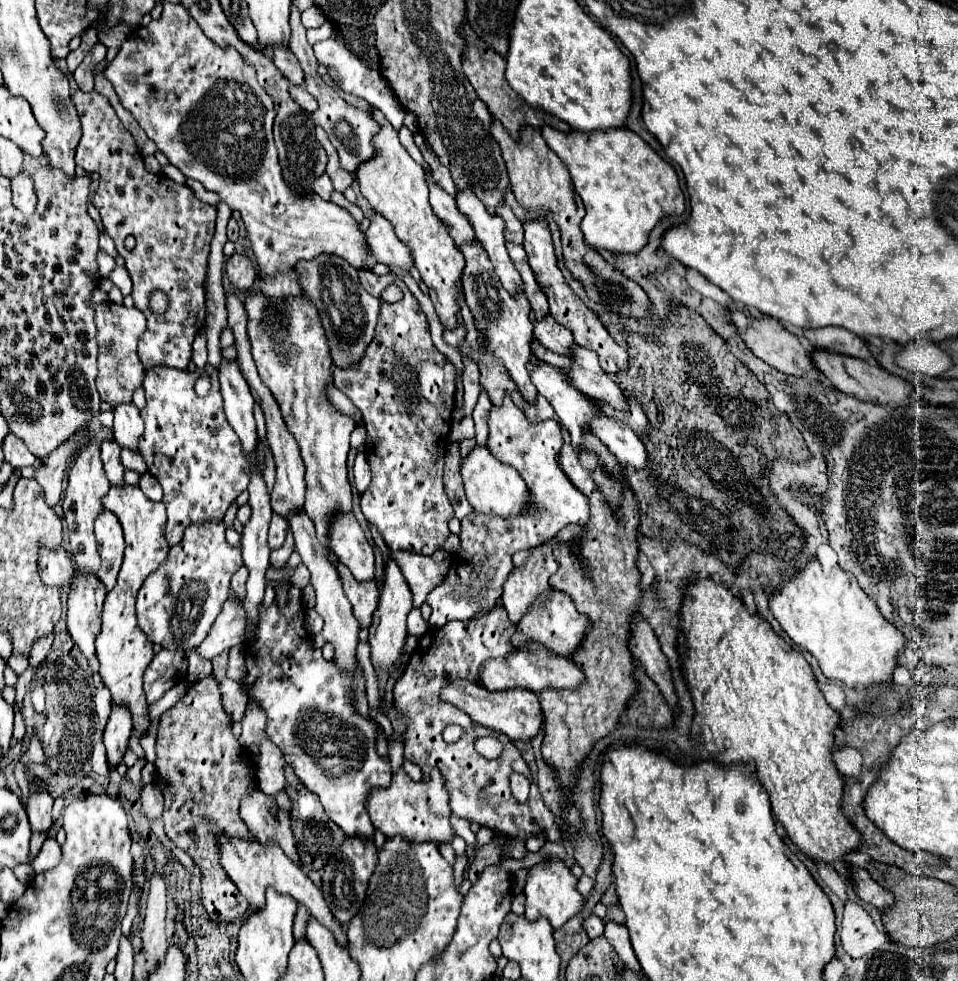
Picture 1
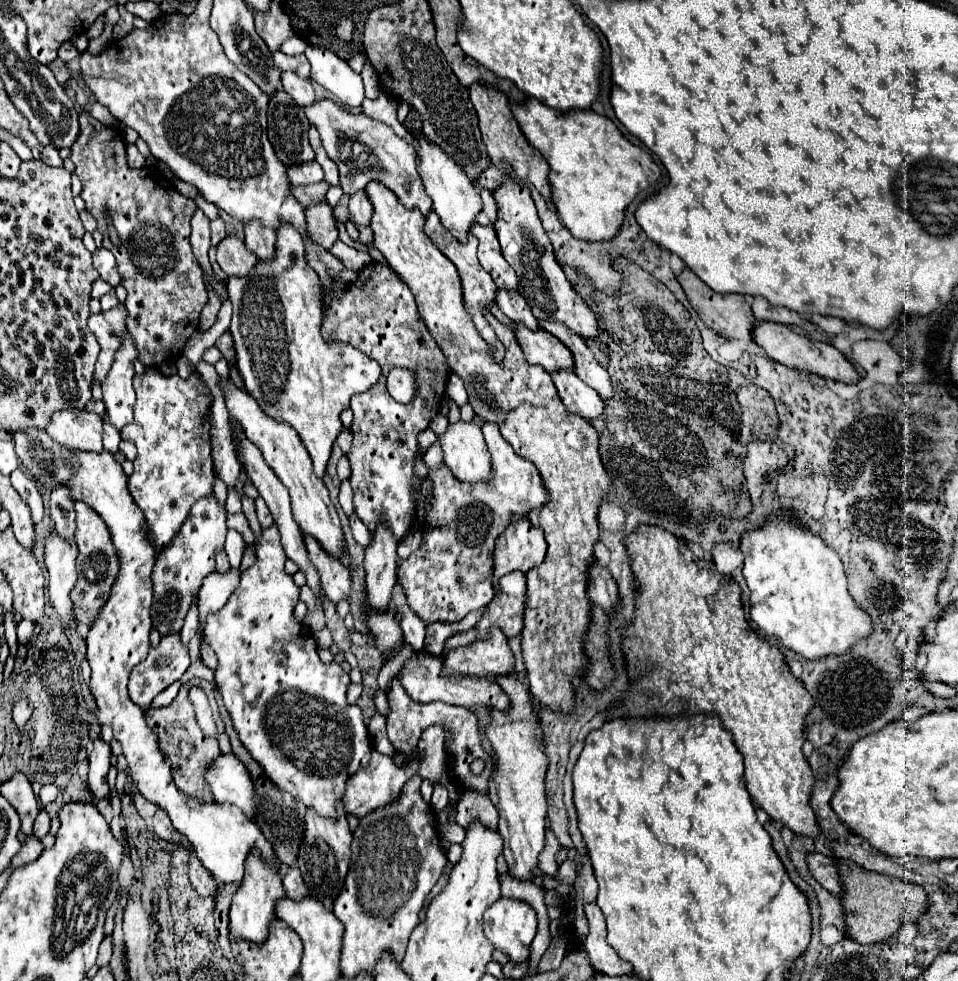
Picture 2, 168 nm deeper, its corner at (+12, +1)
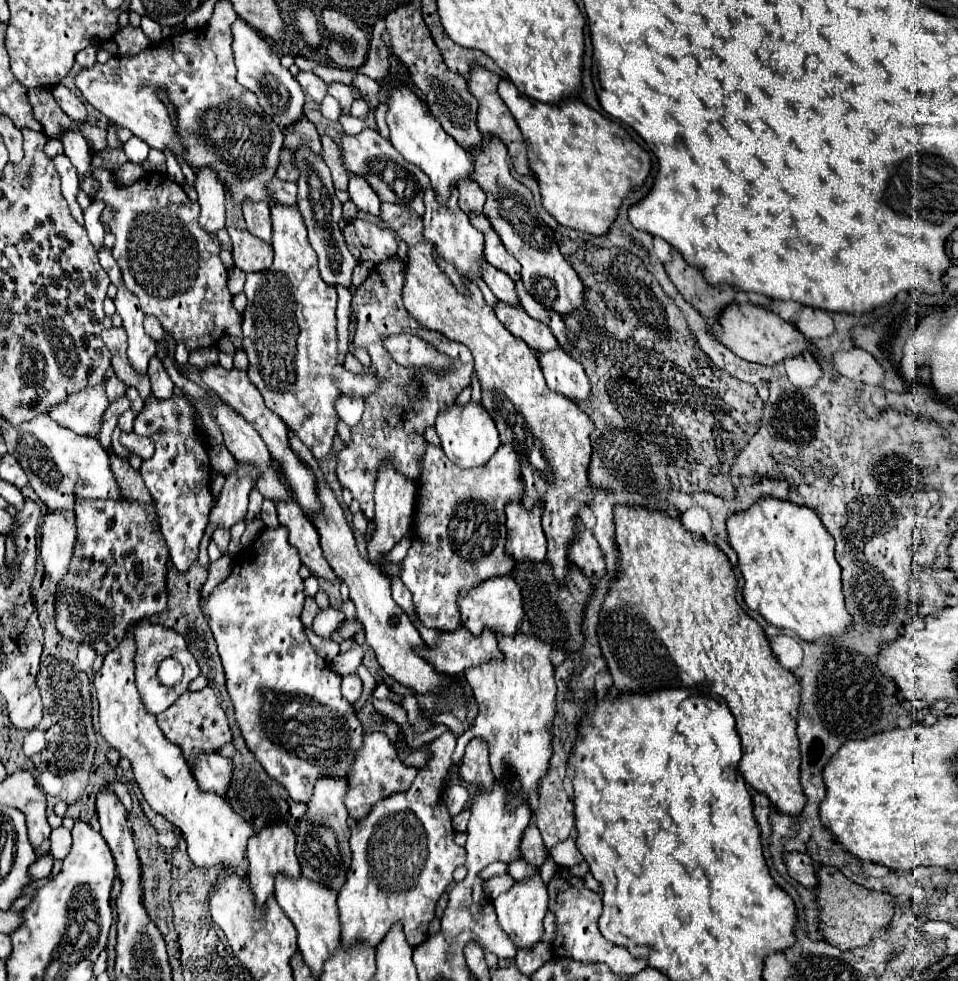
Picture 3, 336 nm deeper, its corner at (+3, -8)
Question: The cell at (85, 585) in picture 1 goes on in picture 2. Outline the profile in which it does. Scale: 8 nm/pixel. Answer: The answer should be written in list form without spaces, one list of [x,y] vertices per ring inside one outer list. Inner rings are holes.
[[[56,532],[46,540],[46,570],[50,576],[48,594],[50,604],[56,610],[58,618],[64,622],[64,628],[70,630],[74,622],[74,606],[70,600],[70,592],[76,584],[76,558],[78,548],[72,542],[64,542]]]

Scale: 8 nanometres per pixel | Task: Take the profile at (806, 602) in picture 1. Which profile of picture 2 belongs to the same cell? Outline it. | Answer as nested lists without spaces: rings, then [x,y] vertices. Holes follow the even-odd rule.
[[[786,512],[772,518],[764,528],[742,536],[740,550],[744,552],[744,578],[750,588],[750,618],[766,636],[774,636],[784,648],[804,656],[806,660],[822,660],[850,652],[850,648],[870,638],[872,620],[858,608],[846,586],[846,574],[836,552],[832,552],[820,536],[792,522]]]

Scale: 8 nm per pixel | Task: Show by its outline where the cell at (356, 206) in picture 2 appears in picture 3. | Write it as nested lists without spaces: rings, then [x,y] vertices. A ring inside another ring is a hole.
[[[349,175],[349,189],[347,189],[351,201],[357,205],[359,211],[369,213],[373,217],[379,217],[379,197],[377,193],[363,181],[359,175]]]

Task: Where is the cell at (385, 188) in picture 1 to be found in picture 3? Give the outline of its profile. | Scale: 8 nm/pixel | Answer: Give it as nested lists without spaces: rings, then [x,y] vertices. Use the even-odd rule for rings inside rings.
[[[381,203],[381,219],[397,233],[397,237],[401,237],[407,245],[409,245],[409,255],[407,255],[407,267],[405,267],[405,289],[403,289],[403,303],[407,307],[407,311],[427,329],[439,331],[445,337],[463,343],[471,349],[473,357],[475,357],[475,369],[477,369],[477,377],[481,383],[481,403],[485,405],[487,411],[491,411],[491,417],[495,419],[495,425],[499,429],[499,437],[501,443],[511,443],[517,449],[519,455],[519,465],[521,465],[521,477],[523,477],[523,505],[525,507],[533,507],[535,503],[543,501],[545,509],[543,509],[543,531],[547,537],[547,561],[551,561],[553,573],[559,581],[563,581],[567,577],[567,547],[575,537],[575,519],[577,513],[581,509],[581,505],[587,505],[593,499],[591,493],[591,485],[587,479],[587,467],[591,461],[591,431],[593,431],[593,423],[589,421],[587,413],[581,411],[569,397],[563,397],[561,393],[555,393],[553,389],[547,387],[545,377],[539,369],[537,357],[533,353],[531,347],[527,347],[525,341],[519,341],[519,337],[515,337],[497,317],[491,305],[487,305],[487,301],[483,299],[481,291],[471,291],[471,297],[459,293],[455,289],[455,285],[449,281],[449,277],[439,269],[431,243],[425,241],[423,237],[423,219],[415,213],[409,211],[403,205],[393,205],[393,203]],[[531,449],[539,449],[541,457],[543,457],[543,465],[533,465],[529,455]]]

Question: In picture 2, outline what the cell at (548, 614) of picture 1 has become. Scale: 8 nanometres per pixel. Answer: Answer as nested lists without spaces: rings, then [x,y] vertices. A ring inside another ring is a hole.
[[[512,572],[500,580],[500,594],[488,604],[486,614],[478,622],[478,636],[488,638],[488,626],[498,626],[508,638],[522,632],[522,614],[526,602],[526,578],[522,572]]]

